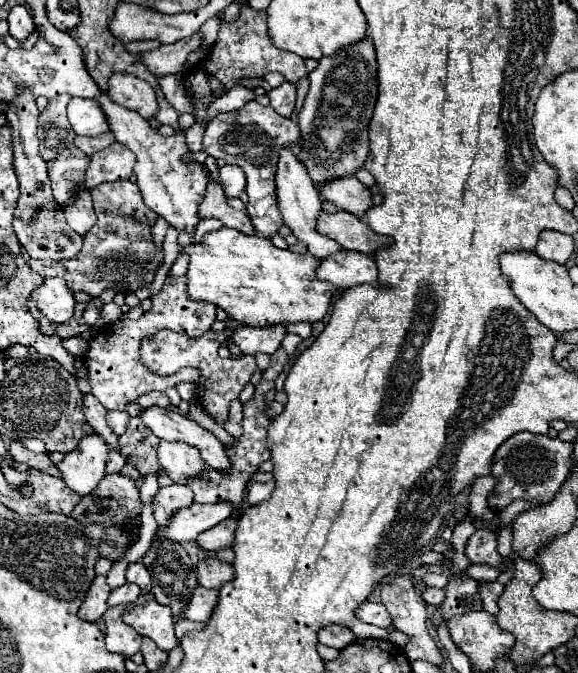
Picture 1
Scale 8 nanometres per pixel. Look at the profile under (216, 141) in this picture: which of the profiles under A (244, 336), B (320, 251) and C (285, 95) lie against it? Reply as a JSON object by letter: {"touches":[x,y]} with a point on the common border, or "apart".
{"A":"apart","B":{"touches":[274,185]},"C":{"touches":[278,114]}}

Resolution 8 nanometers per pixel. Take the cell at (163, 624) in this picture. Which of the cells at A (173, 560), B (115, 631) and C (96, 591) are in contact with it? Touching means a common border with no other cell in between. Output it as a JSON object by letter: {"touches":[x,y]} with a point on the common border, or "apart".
{"A":{"touches":[164,605]},"B":{"touches":[127,623]},"C":"apart"}

